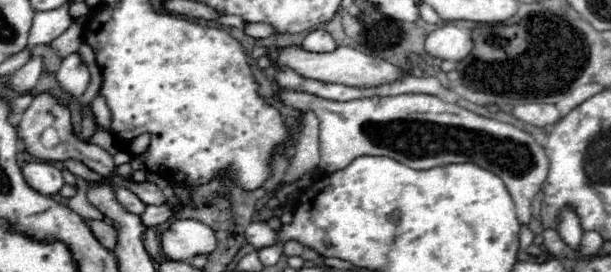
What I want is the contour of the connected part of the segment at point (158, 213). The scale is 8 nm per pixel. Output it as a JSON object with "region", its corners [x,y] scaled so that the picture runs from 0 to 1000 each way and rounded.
{"region":[[[242,754],[236,768],[236,783],[229,790],[232,827],[239,827],[239,835],[245,835],[245,827],[265,827],[265,820],[278,813],[282,798],[285,798],[285,768],[278,768],[275,754],[262,754],[262,761]]]}

